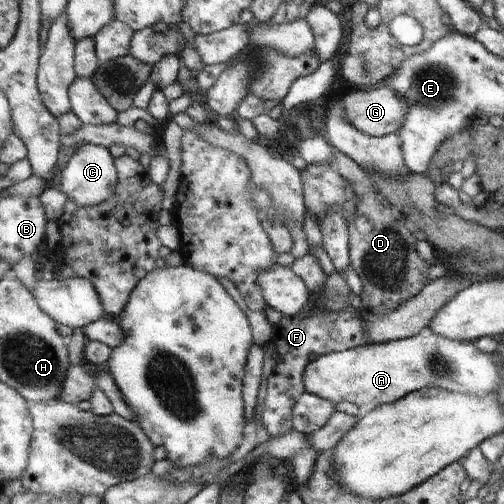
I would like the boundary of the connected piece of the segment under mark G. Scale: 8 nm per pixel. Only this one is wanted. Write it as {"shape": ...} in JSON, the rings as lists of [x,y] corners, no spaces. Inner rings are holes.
{"shape":[[[384,84],[368,90],[351,90],[343,103],[350,122],[371,137],[398,133],[411,107],[403,96]]]}

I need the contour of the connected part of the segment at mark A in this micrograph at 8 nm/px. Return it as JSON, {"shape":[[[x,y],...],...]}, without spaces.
{"shape":[[[428,329],[407,339],[396,339],[387,343],[370,343],[361,347],[326,353],[320,358],[310,361],[303,374],[305,390],[320,398],[328,400],[334,406],[344,401],[351,402],[364,412],[375,409],[383,404],[396,402],[404,395],[423,388],[440,388],[457,393],[488,395],[496,392],[497,384],[502,380],[498,368],[492,361],[492,355],[483,353],[470,341],[452,340],[437,335]]]}

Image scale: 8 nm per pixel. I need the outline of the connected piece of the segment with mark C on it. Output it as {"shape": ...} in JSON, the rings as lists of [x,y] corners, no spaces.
{"shape":[[[94,143],[82,145],[72,156],[62,174],[61,189],[68,194],[70,199],[83,207],[96,207],[108,202],[115,194],[119,183],[119,168],[110,148]]]}

